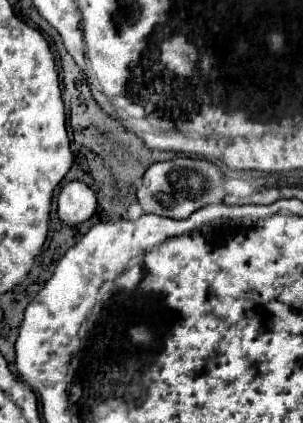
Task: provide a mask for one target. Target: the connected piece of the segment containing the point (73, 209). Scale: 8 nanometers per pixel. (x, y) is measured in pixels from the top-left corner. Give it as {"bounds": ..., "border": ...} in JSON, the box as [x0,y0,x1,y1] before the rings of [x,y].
{"bounds":[56,180,98,226],"border":[[[74,180],[74,182],[68,182],[62,186],[62,190],[58,194],[56,212],[58,212],[58,218],[66,226],[78,226],[78,224],[86,222],[88,218],[92,218],[96,208],[98,208],[96,194],[84,182]]]}

